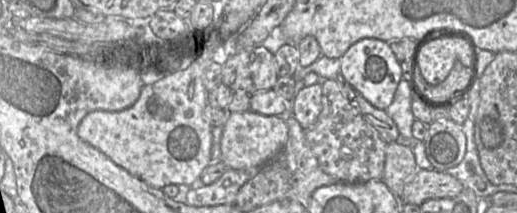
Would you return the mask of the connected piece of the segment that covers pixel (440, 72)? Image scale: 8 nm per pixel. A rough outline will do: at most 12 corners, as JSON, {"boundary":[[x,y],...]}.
{"boundary":[[464,38],[424,45],[417,61],[436,86],[456,62],[470,68],[474,51]]}

